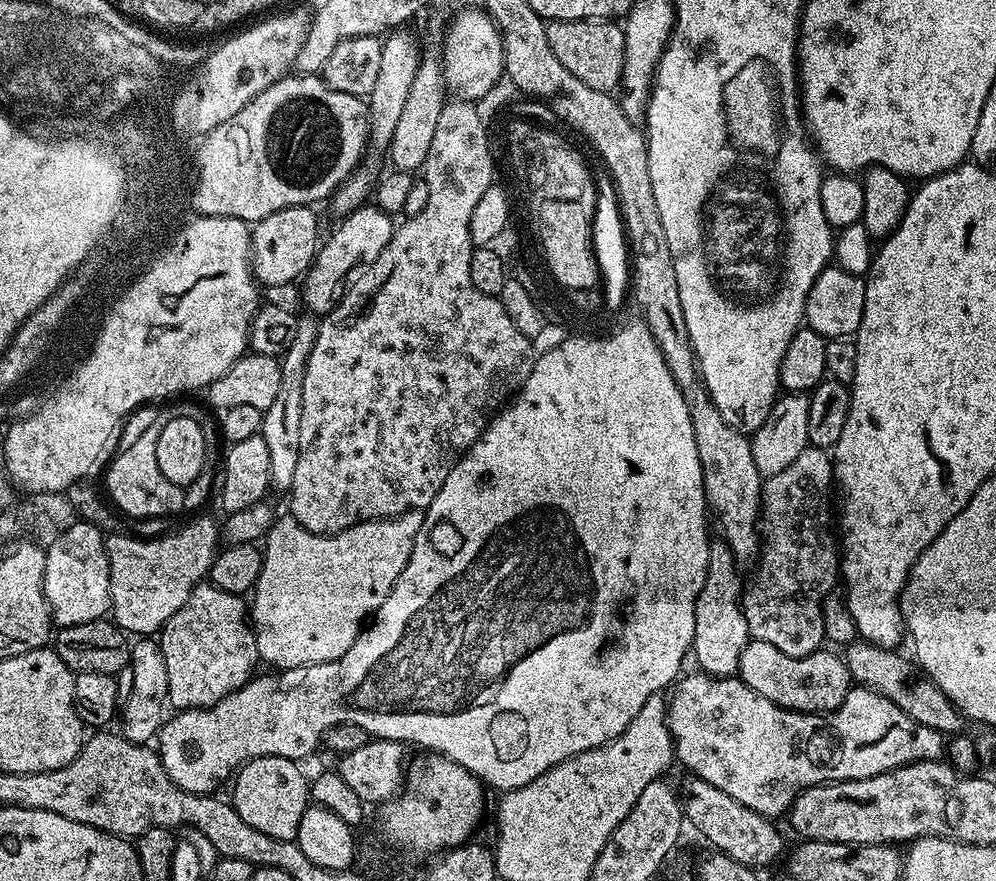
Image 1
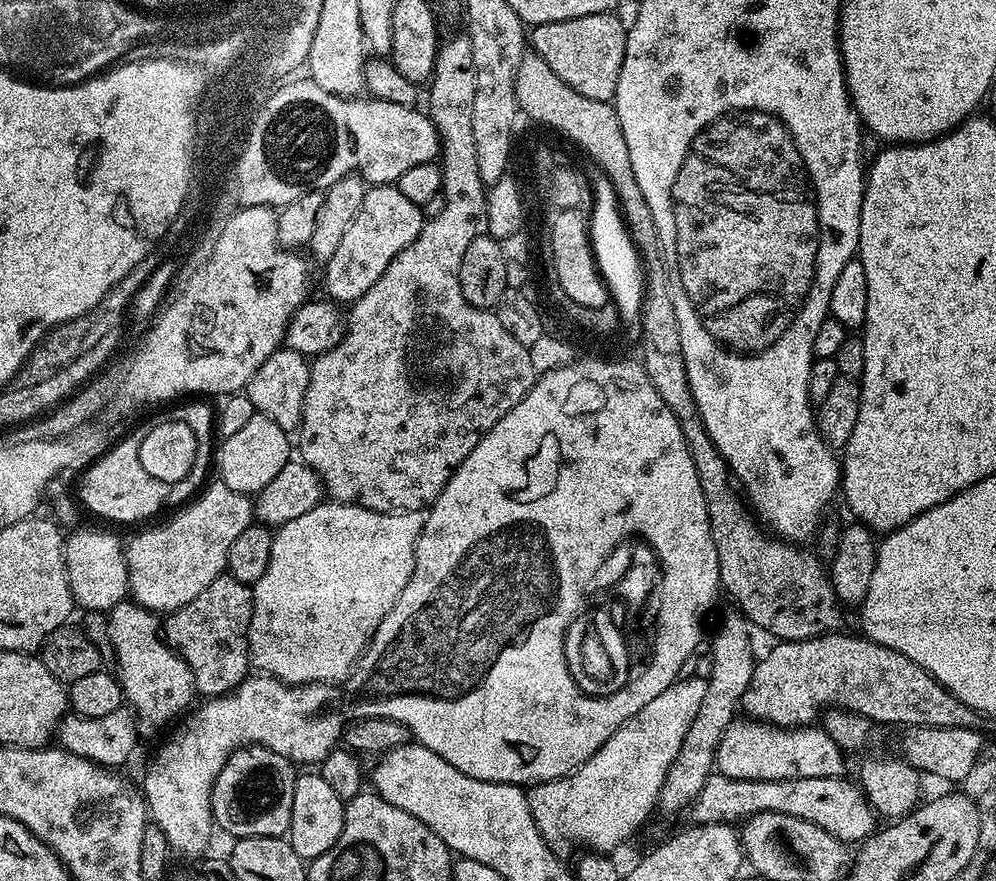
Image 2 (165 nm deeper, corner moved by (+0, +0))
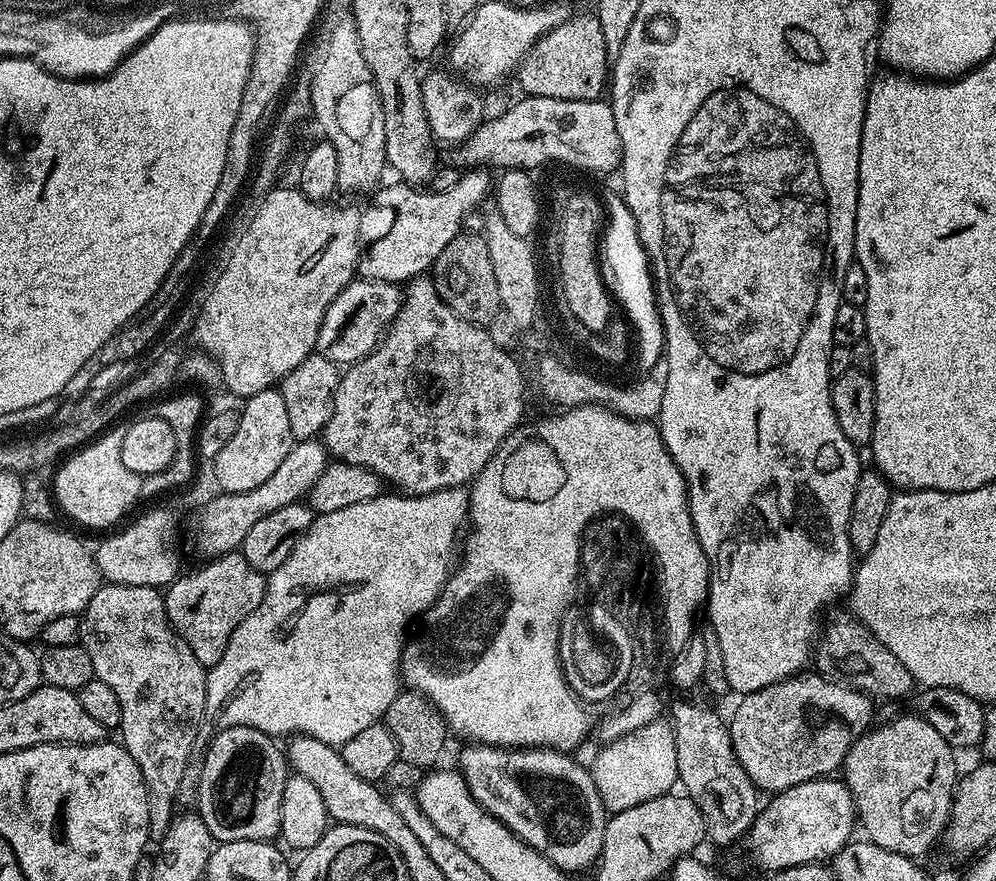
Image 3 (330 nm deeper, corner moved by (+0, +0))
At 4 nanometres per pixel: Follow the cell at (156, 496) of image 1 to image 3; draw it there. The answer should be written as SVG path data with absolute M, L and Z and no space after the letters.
M112 426L79 450L73 451L59 465L61 468L55 469L54 500L61 513L65 512L70 519L88 528L111 529L119 525L119 520L138 504L142 478L122 463L123 437L124 428Z

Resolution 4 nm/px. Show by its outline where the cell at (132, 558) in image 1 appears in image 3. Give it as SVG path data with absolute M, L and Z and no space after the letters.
M319 439L302 440L293 443L290 454L286 454L286 458L282 458L282 466L278 466L278 470L274 470L274 474L270 474L270 478L266 478L266 482L262 482L262 486L254 486L254 490L245 492L224 492L219 494L220 496L214 497L213 500L206 501L196 516L196 525L192 528L192 540L196 543L197 550L205 552L205 557L208 558L225 556L228 552L237 551L241 542L246 538L246 534L250 534L250 529L261 518L266 518L266 514L274 514L274 510L282 510L282 506L290 506L307 497L308 491L312 489L314 482L318 482L322 470L329 462L328 449Z

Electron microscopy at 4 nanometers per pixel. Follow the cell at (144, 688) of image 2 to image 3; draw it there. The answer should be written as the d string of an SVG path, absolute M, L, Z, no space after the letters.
M101 583L79 619L79 643L94 662L94 677L114 690L122 706L118 740L142 770L150 810L148 838L159 846L177 815L176 795L184 784L196 735L202 732L208 673L170 627L161 589Z

